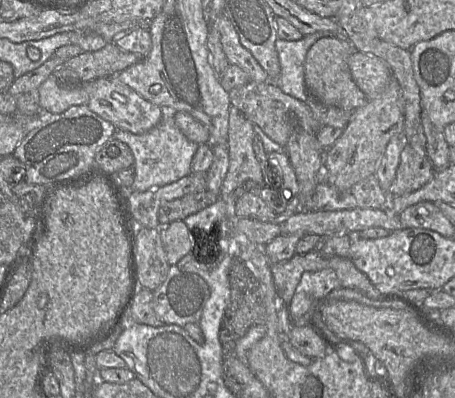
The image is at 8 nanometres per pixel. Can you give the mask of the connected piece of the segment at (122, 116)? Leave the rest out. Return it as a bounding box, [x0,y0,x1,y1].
[87,76,163,134]

